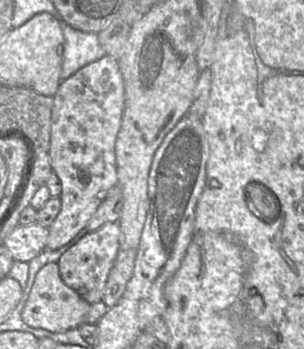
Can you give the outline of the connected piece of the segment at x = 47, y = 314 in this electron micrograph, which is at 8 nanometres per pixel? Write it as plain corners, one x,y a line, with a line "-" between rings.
51,262
37,272
28,299
22,309
21,318
30,327
59,333
79,327
84,322
89,309
90,304
64,283
57,263

